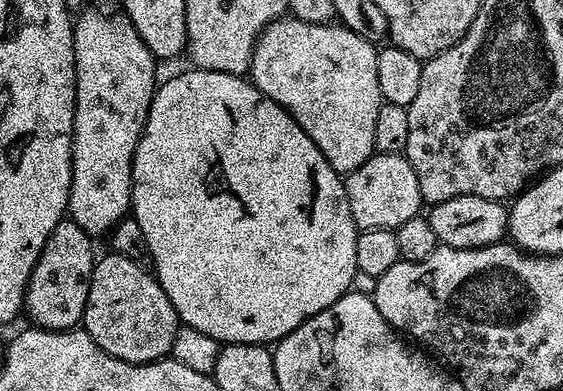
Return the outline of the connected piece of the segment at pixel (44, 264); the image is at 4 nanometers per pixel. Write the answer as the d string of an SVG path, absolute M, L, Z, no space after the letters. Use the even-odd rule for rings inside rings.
M70 219L60 221L58 227L54 227L50 239L46 239L46 247L42 247L42 255L30 275L24 296L23 312L26 317L28 313L33 326L42 329L75 329L83 322L94 264L92 245L93 238Z

